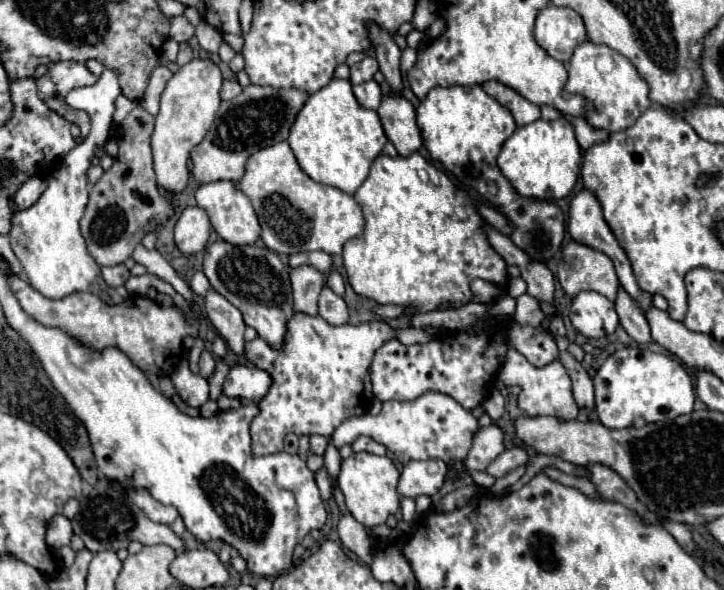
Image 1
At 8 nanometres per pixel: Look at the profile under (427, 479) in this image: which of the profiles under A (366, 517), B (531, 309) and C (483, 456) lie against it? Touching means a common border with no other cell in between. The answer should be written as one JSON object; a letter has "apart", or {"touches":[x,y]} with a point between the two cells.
{"A":{"touches":[397,483]},"B":"apart","C":"apart"}

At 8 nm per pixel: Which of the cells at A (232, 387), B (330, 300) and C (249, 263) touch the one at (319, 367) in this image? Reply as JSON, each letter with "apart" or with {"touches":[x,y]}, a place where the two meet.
{"A":{"touches":[266,373]},"B":{"touches":[329,323]},"C":{"touches":[285,337]}}

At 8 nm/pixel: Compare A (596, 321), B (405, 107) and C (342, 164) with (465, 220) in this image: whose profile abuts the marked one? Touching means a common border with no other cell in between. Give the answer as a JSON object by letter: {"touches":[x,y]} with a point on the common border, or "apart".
{"A":"apart","B":{"touches":[409,155]},"C":{"touches":[368,172]}}

